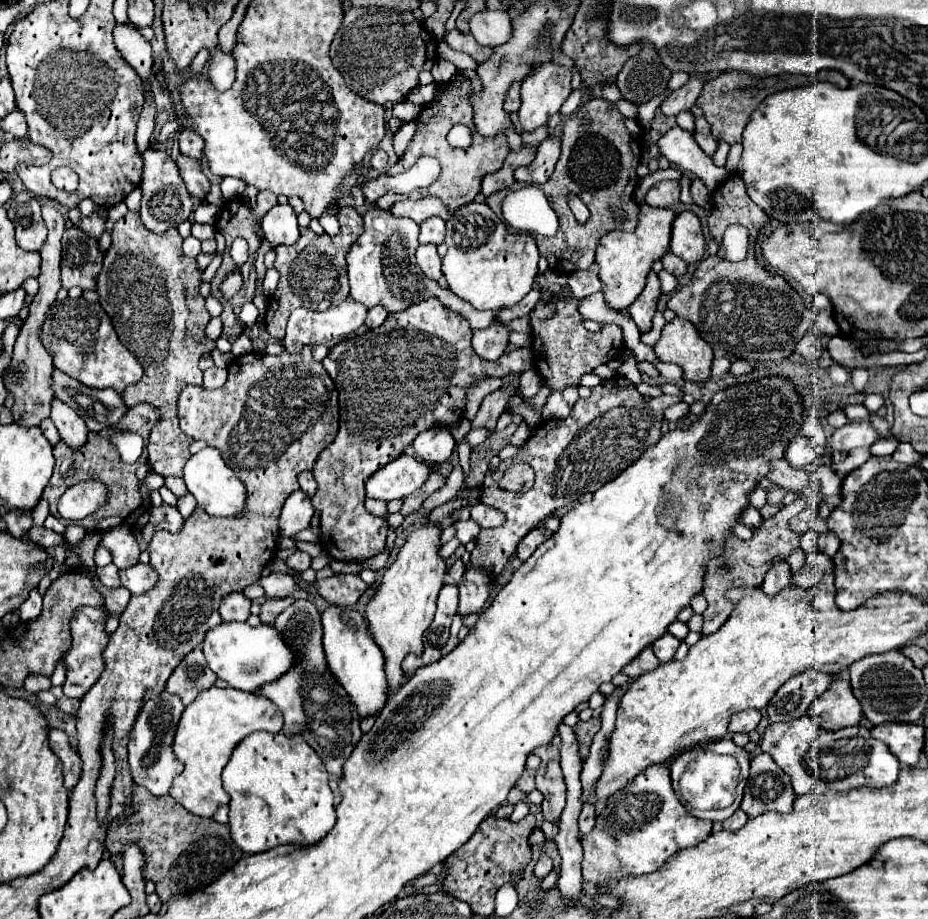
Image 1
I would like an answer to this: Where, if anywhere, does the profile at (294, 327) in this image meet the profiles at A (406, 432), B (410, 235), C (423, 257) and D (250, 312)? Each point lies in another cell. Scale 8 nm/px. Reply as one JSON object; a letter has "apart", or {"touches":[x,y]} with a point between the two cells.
{"A":{"touches":[339,342]},"B":{"touches":[358,302]},"C":"apart","D":"apart"}

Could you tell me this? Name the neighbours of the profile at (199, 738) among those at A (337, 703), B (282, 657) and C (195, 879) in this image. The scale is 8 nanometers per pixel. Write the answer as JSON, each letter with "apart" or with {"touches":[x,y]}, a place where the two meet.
{"A":{"touches":[275,705]},"B":{"touches":[242,690]},"C":{"touches":[186,809]}}

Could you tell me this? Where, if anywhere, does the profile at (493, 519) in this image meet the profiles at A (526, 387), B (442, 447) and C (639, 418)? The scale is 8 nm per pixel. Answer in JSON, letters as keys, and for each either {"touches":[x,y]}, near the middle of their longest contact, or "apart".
{"A":"apart","B":"apart","C":{"touches":[499,511]}}

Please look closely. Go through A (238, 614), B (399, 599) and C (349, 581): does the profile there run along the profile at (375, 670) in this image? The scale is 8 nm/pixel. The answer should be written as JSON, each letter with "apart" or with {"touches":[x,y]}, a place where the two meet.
{"A":"apart","B":{"touches":[379,649]},"C":{"touches":[342,607]}}

